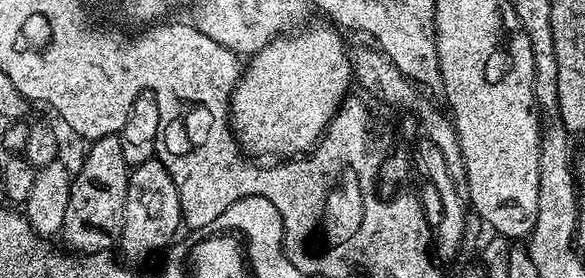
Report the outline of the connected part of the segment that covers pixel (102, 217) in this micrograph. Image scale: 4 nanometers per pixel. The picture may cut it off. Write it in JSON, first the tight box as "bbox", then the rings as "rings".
{"bbox":[62,134,130,254],"rings":[[[117,134],[106,135],[87,148],[88,154],[72,178],[62,238],[68,244],[65,246],[77,254],[107,253],[117,248],[122,235],[130,166],[126,163],[126,155],[122,155],[122,141]]]}

